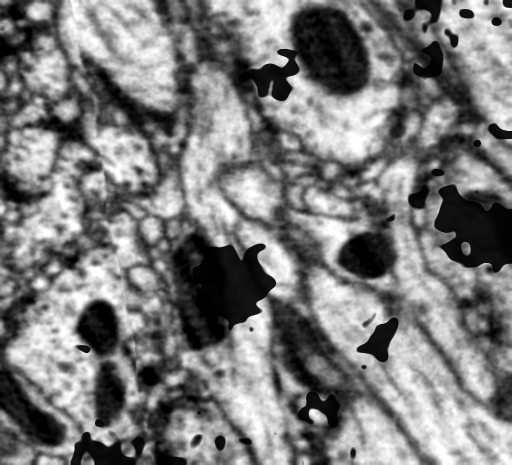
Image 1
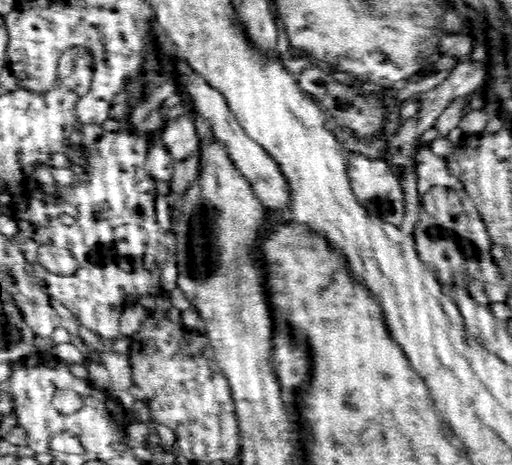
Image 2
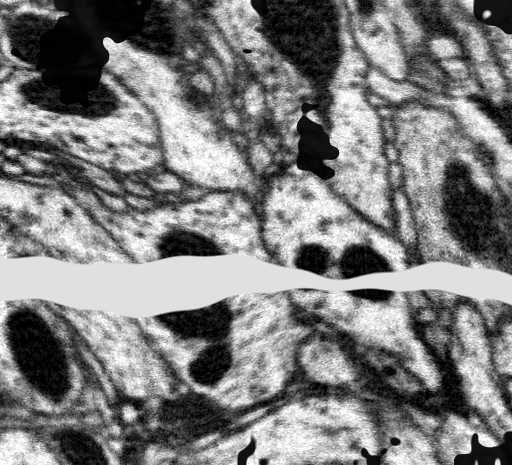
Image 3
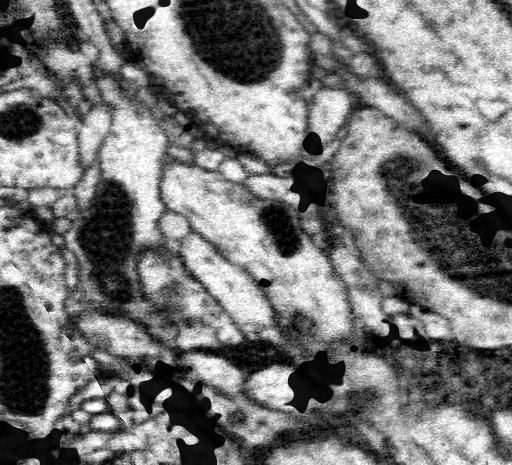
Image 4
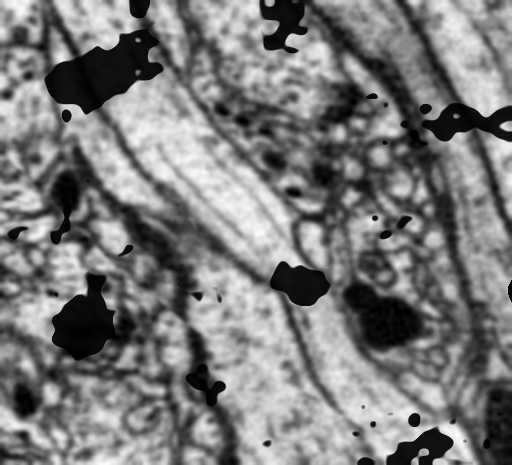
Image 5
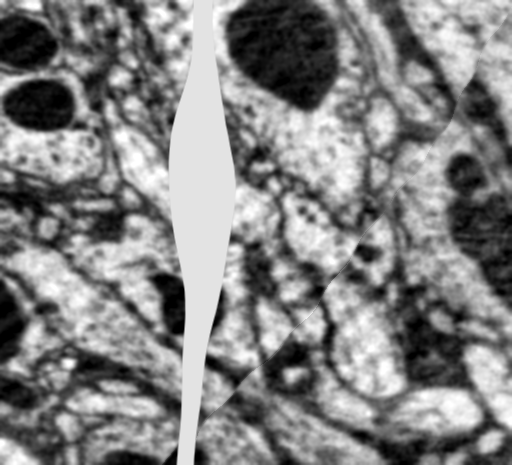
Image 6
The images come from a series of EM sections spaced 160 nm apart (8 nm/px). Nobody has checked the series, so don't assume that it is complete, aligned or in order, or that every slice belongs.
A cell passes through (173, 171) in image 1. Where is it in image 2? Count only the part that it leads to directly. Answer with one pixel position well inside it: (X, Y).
(179, 137)

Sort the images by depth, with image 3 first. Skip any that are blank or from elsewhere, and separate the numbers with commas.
3, 6, 4, 1, 2, 5

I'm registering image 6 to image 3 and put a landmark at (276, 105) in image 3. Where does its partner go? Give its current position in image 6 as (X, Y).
(267, 135)

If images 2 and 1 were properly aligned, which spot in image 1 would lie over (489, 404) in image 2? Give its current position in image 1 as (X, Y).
(475, 446)

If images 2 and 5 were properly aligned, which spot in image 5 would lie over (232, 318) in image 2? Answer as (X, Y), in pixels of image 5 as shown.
(183, 390)

